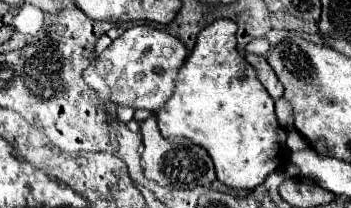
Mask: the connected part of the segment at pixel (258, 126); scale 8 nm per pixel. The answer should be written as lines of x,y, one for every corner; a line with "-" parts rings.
214,20
198,34
192,54
180,68
174,94
156,118
164,138
180,136
202,146
214,162
218,180
228,188
250,192
288,162
286,132
276,120
270,94
236,50
232,20

